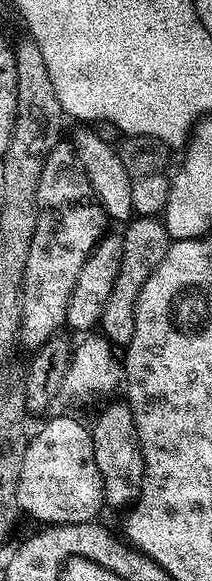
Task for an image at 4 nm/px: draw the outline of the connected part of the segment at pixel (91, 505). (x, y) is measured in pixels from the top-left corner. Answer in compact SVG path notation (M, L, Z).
M57 416L32 433L23 470L19 470L19 506L26 517L34 516L45 526L88 524L106 507L103 478L95 466L93 434L69 416Z

